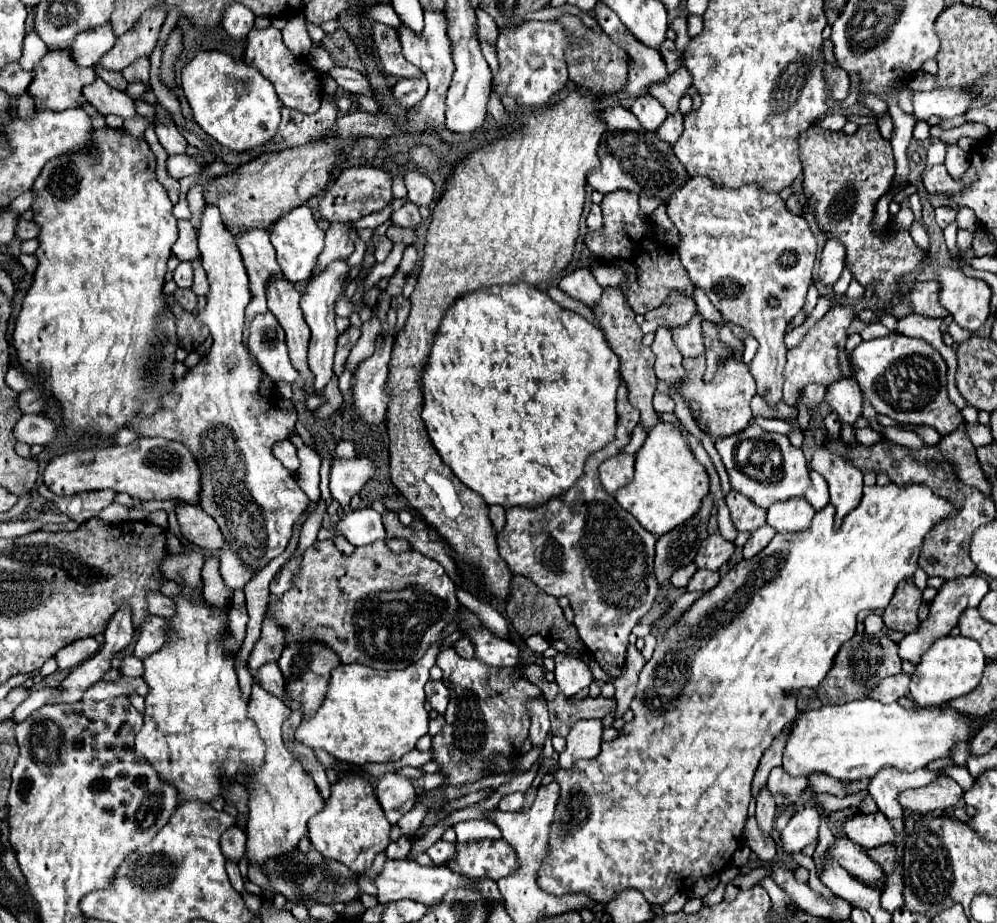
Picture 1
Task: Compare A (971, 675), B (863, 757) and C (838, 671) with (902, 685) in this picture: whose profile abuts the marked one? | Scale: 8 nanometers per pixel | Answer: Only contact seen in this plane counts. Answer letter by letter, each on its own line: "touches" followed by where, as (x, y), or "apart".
A: touches (909, 684)
B: touches (882, 701)
C: touches (883, 679)

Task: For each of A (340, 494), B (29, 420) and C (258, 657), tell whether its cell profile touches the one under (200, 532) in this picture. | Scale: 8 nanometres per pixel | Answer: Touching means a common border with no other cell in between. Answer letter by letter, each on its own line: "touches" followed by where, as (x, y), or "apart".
A: apart
B: apart
C: apart

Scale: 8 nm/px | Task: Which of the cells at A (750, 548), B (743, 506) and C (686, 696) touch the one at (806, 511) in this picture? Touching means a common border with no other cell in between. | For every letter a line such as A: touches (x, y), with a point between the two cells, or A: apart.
A: touches (772, 527)
B: touches (765, 516)
C: touches (799, 531)

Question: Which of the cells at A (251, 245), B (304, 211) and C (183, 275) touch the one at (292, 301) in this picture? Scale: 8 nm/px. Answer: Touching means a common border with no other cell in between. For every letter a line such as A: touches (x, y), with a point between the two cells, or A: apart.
A: touches (265, 288)
B: touches (287, 279)
C: apart

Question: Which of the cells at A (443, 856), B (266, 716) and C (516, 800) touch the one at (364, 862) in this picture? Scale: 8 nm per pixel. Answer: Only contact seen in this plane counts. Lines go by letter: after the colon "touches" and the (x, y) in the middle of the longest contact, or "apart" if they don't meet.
A: apart
B: touches (314, 815)
C: apart

